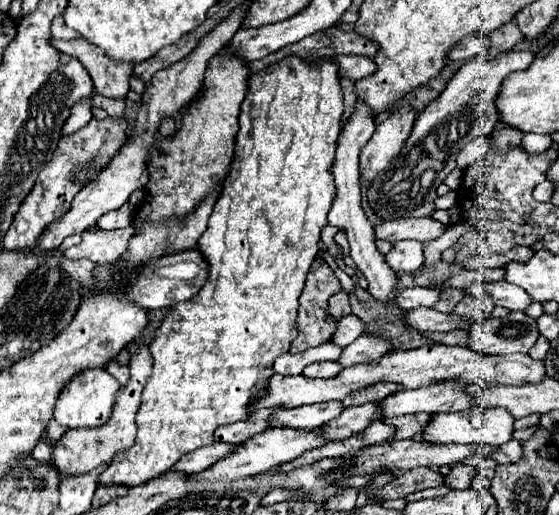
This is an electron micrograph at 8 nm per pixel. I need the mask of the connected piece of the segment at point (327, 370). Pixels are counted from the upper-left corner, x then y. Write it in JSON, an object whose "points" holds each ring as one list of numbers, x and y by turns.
{"points":[[316,362,316,364,310,364,304,368,304,376,310,376,310,378,332,378,332,376,338,376,342,372,342,364,338,362]]}

